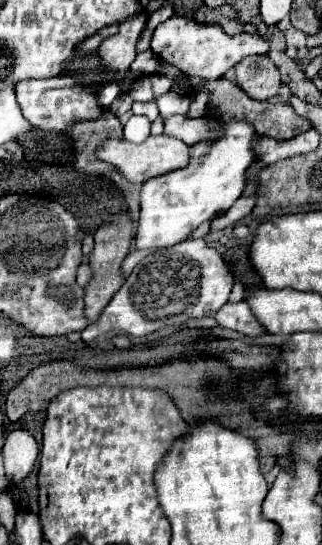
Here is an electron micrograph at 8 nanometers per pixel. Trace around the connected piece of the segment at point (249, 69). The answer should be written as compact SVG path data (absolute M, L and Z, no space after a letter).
M267 55L245 57L235 65L239 87L257 101L267 101L277 95L281 87L281 77L277 67Z

